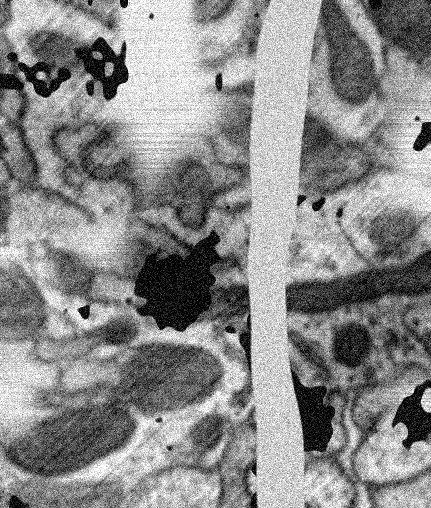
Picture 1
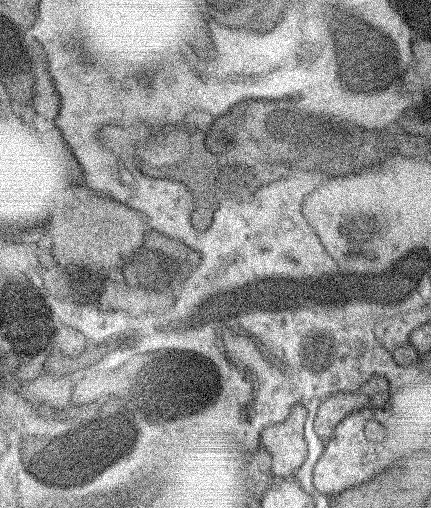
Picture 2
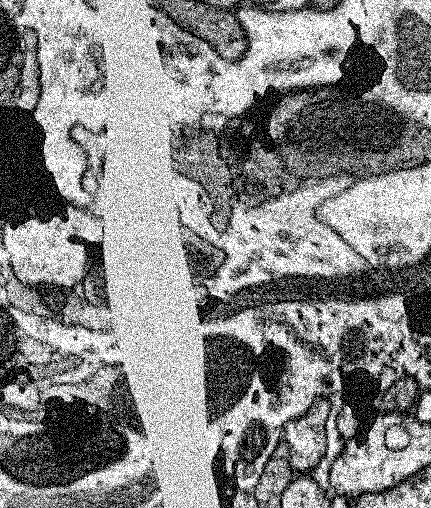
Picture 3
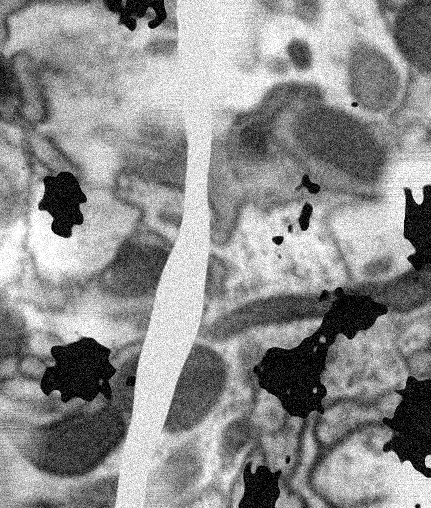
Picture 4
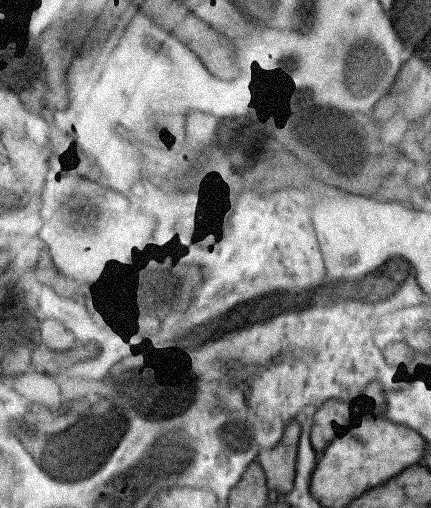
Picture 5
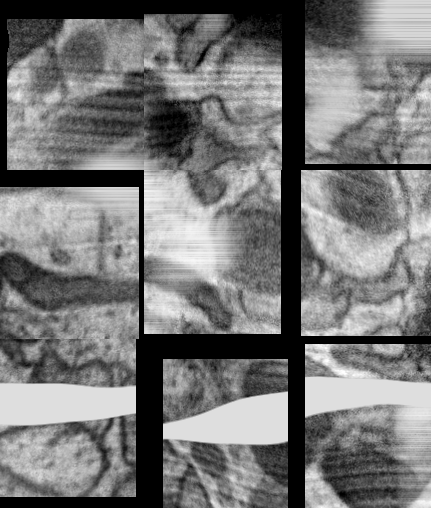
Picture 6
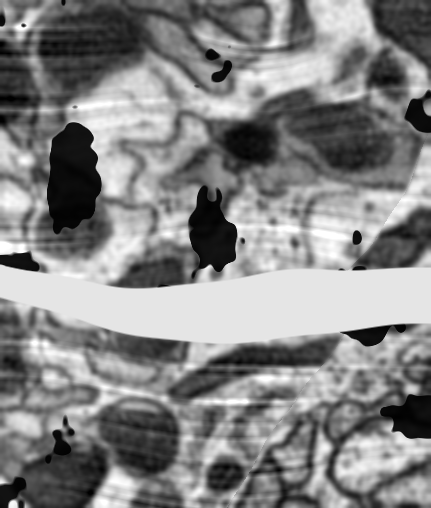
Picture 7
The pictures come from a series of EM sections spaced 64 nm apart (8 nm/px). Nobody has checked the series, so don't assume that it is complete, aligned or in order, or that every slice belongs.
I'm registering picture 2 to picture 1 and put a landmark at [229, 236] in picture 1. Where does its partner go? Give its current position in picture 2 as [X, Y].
[230, 233]

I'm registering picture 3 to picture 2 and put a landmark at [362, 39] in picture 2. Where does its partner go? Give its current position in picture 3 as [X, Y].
[420, 38]

